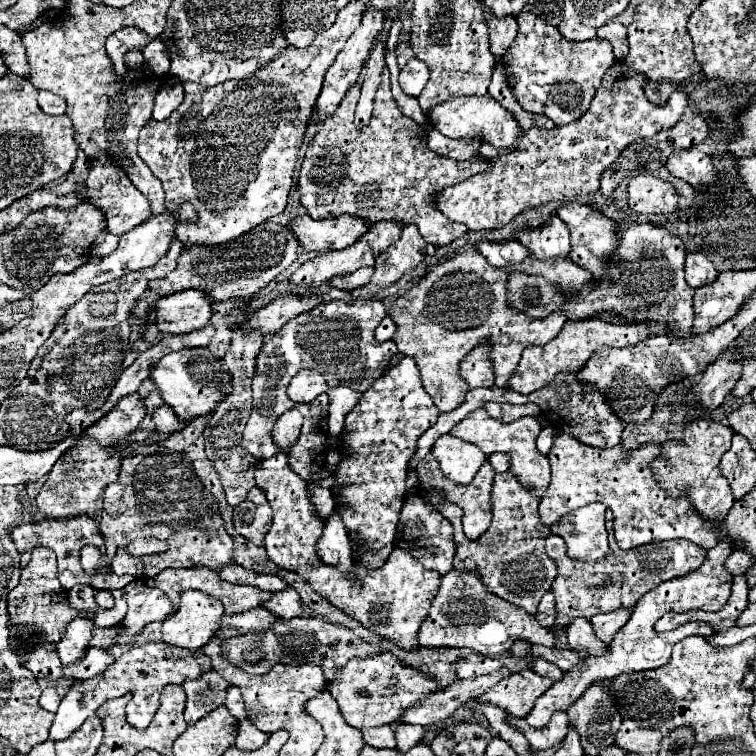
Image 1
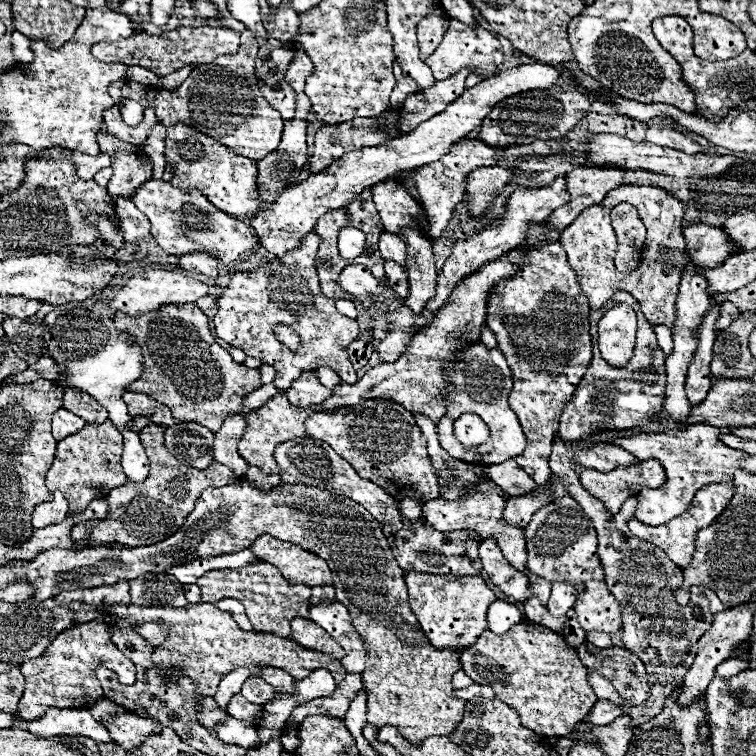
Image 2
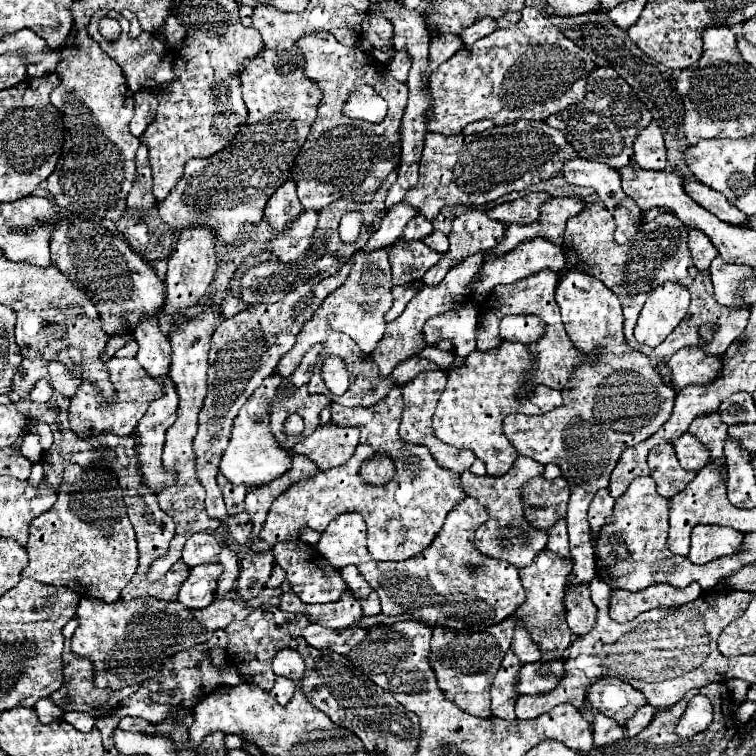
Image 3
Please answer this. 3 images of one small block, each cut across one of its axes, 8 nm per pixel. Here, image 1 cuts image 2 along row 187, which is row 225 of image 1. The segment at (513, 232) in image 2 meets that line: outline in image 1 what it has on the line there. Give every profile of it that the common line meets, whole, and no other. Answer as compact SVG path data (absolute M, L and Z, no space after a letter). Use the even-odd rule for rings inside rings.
M552 216L546 226L536 230L518 230L518 240L534 254L538 260L550 258L568 258L570 256L570 236L566 224Z

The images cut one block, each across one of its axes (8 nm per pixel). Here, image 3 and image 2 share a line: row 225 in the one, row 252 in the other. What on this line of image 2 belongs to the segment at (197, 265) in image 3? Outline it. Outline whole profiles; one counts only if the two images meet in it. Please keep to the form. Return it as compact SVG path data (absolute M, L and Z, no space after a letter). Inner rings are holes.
M194 252L190 256L182 256L178 266L180 268L186 268L188 272L194 272L194 274L204 274L204 276L216 276L216 262L214 256L206 256L202 252Z

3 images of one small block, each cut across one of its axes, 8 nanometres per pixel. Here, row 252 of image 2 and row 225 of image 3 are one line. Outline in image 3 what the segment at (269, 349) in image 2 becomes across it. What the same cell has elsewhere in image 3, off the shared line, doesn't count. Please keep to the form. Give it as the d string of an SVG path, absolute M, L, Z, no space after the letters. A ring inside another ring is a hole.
M302 210L302 214L284 226L284 230L268 242L268 250L280 260L280 262L292 262L298 256L302 256L308 246L310 238L318 224L318 212L314 210Z

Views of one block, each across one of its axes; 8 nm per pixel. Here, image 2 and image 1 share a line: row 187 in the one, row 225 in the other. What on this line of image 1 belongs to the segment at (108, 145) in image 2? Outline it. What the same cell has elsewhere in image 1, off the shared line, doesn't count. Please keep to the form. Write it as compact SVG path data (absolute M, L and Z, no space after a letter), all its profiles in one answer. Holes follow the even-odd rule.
M100 156L98 160L90 162L86 193L82 193L81 198L98 206L100 210L104 210L104 214L108 218L108 232L116 234L116 236L130 232L132 228L140 226L142 222L146 222L152 216L146 196L140 194L136 190L136 186L126 178L126 174L118 166L112 166L112 162L106 156Z

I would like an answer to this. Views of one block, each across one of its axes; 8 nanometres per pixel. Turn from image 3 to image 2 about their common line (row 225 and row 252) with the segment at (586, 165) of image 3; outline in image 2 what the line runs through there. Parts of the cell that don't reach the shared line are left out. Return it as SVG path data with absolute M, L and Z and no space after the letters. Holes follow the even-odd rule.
M620 202L610 212L612 226L618 238L616 250L616 270L620 274L632 274L640 266L640 252L646 242L646 228L638 218L638 212L632 204Z

